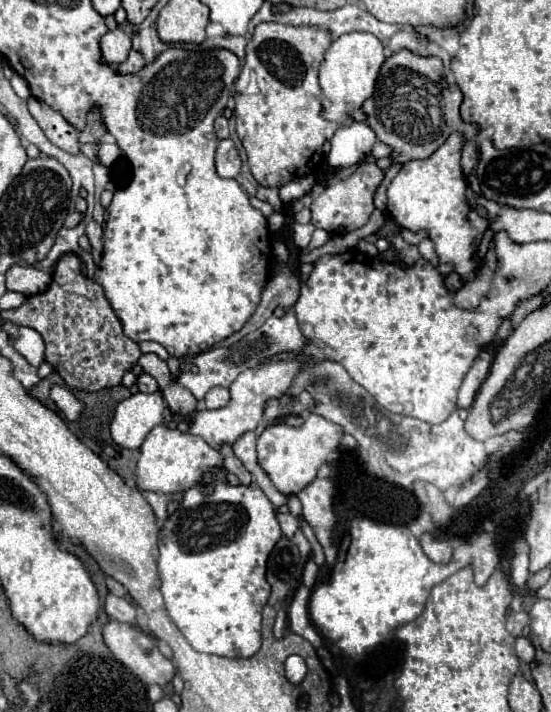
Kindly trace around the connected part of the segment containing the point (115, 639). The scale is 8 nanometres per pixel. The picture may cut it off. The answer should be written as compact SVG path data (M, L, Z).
M111 620L105 628L103 628L103 636L105 636L105 644L107 648L113 652L113 656L123 664L127 666L141 682L145 684L159 684L159 686L165 686L173 680L175 676L175 666L171 664L171 660L167 660L165 656L161 656L161 652L157 650L157 642L141 632L141 630L135 630L135 626L129 626L129 624L121 624L117 620Z

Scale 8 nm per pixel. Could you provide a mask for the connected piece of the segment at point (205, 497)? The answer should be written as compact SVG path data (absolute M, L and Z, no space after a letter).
M213 478L211 484L211 494L203 492L209 486L205 482L185 490L181 506L163 522L159 530L157 570L161 578L161 594L169 616L197 652L227 658L249 658L261 646L261 612L271 594L271 586L265 578L267 558L283 532L273 504L255 482L247 486L233 486Z

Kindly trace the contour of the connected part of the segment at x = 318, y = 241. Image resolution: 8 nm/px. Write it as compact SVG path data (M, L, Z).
M315 230L313 232L313 238L311 238L311 242L309 242L309 245L307 248L301 250L301 254L307 254L307 252L311 252L311 250L315 250L315 248L319 248L319 246L323 246L325 242L329 240L329 234L325 232L325 230Z

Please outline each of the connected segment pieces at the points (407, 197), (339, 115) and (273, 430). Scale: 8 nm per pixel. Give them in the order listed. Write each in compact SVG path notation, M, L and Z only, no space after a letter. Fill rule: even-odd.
M453 134L431 158L405 162L387 188L387 212L401 228L407 228L411 232L427 228L441 262L451 262L461 278L469 282L475 278L473 270L477 262L473 260L475 246L471 244L471 240L475 238L475 228L465 218L469 206L465 204L467 182L459 164L461 146L461 136Z
M351 32L333 40L319 70L319 86L323 90L323 116L337 122L351 116L353 120L363 122L365 118L361 112L361 104L373 94L383 60L383 44L373 34Z
M309 413L305 418L305 424L299 428L277 424L265 430L257 440L257 460L281 494L295 496L309 482L313 482L317 470L327 462L329 454L337 446L339 446L339 428L321 416Z

